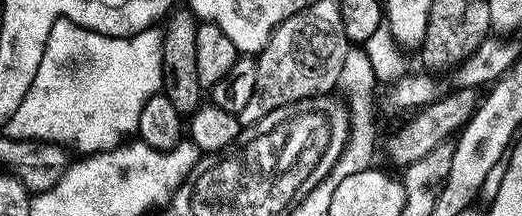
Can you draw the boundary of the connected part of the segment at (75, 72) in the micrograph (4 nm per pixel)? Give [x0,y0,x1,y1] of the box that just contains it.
[22,16,163,141]

